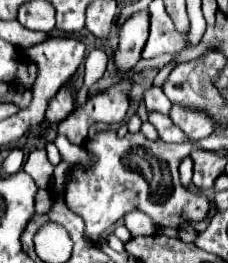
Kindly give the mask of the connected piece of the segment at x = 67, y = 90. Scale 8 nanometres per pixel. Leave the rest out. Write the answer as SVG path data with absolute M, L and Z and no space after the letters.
M72 79L60 87L60 91L50 99L46 109L46 121L48 123L60 123L74 111L74 83Z

